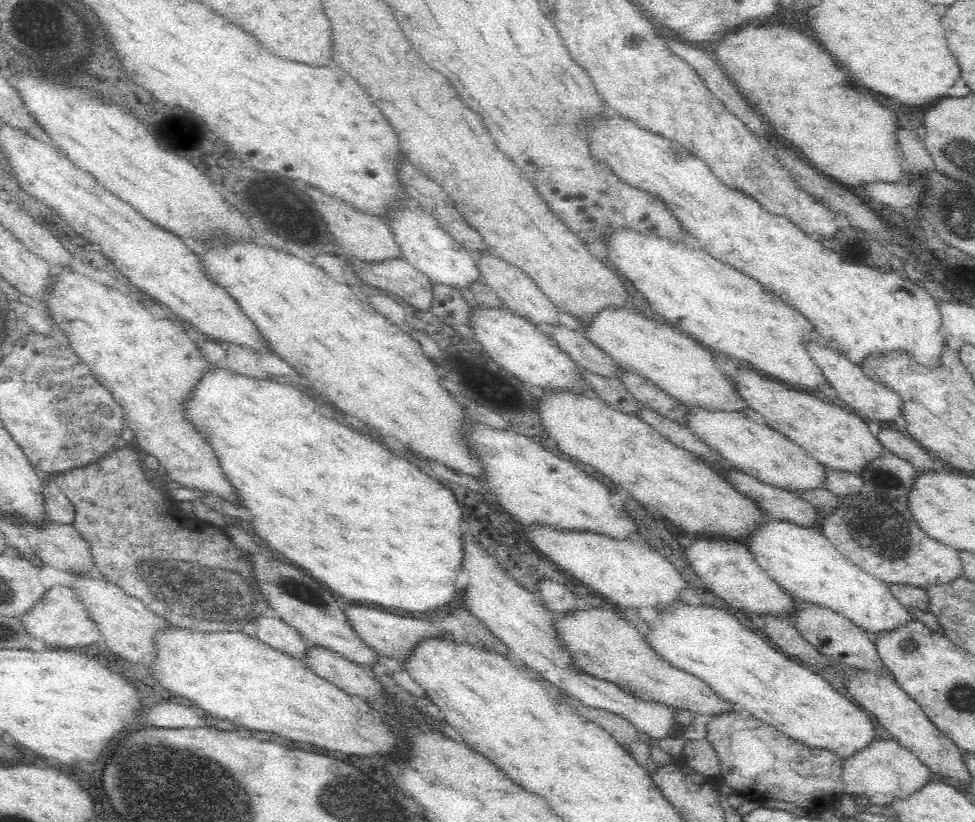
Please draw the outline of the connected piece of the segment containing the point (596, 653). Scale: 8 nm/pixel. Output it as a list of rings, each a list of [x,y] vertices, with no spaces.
[[[594,607],[575,612],[558,621],[561,637],[573,650],[575,665],[590,674],[620,683],[640,697],[682,706],[692,714],[705,716],[707,719],[741,712],[738,704],[720,697],[704,680],[666,660],[651,645],[644,628],[624,620],[623,616],[618,615],[618,610]]]

